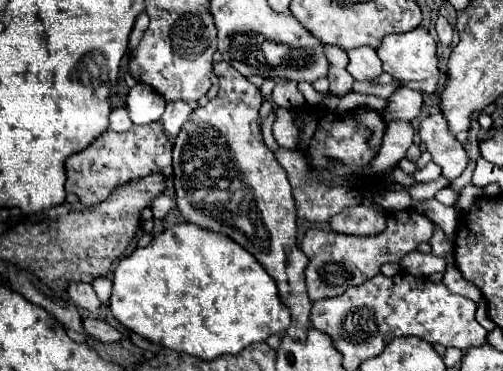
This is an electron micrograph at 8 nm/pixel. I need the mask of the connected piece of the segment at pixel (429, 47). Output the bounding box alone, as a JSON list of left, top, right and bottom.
[378,29,438,93]

